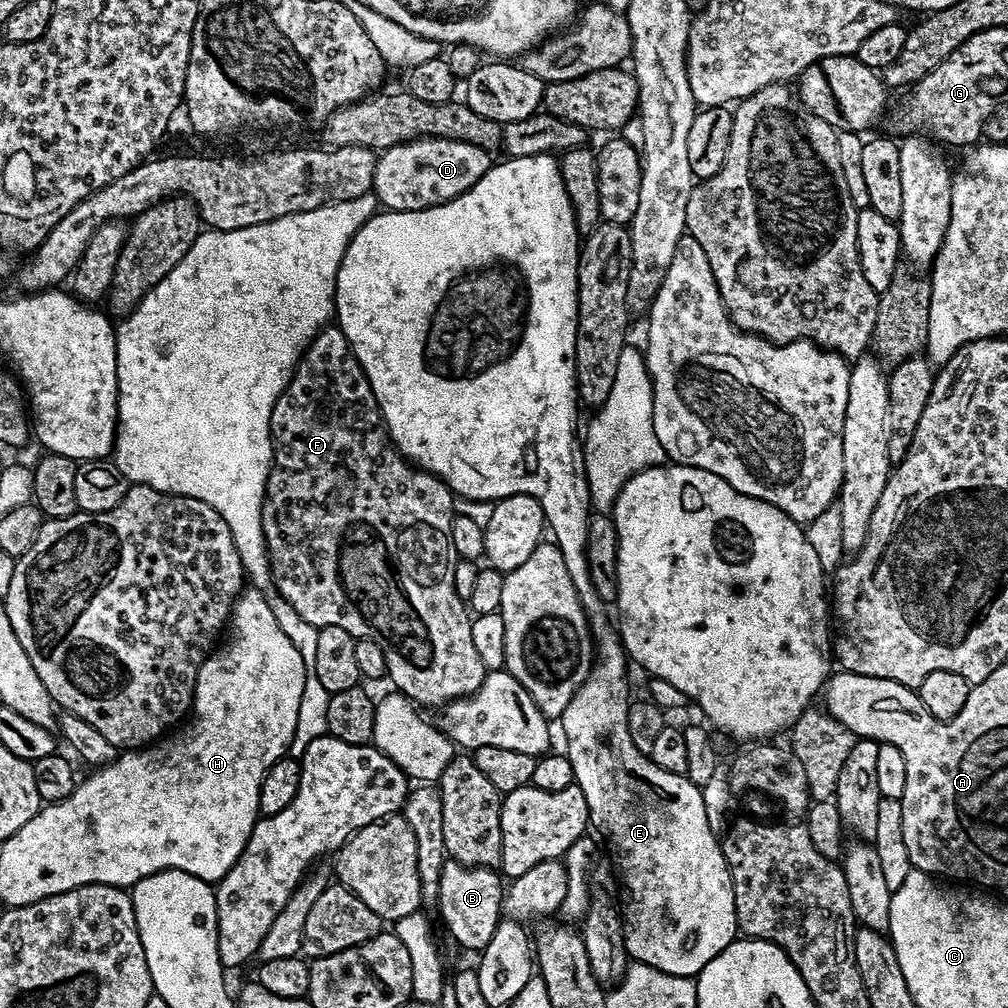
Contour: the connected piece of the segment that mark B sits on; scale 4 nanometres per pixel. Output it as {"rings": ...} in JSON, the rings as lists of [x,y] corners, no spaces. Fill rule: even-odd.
{"rings":[[[448,858],[442,866],[441,882],[438,885],[436,904],[448,932],[464,948],[473,954],[484,951],[494,938],[504,911],[505,881],[499,871],[490,868],[471,868]],[[501,880],[501,881],[500,881]]]}

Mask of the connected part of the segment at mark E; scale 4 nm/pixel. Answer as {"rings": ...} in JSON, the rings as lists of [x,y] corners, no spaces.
{"rings":[[[538,154],[537,156],[513,156],[511,158],[504,158],[504,161],[493,163],[491,170],[486,174],[482,174],[482,178],[478,178],[478,182],[470,190],[466,190],[458,198],[454,198],[450,202],[442,202],[438,206],[430,206],[422,210],[410,210],[409,212],[390,212],[387,210],[377,211],[376,215],[371,216],[368,221],[363,224],[359,230],[354,234],[354,238],[350,242],[350,246],[346,250],[346,254],[340,263],[338,270],[338,278],[336,279],[336,310],[334,313],[335,323],[342,330],[342,334],[346,334],[348,345],[352,347],[352,352],[358,358],[358,362],[362,366],[362,370],[366,374],[366,378],[370,382],[370,390],[374,390],[374,398],[380,407],[380,413],[384,419],[384,425],[388,428],[388,437],[392,439],[396,449],[402,453],[405,460],[412,461],[417,468],[422,469],[423,472],[434,474],[438,479],[447,486],[452,492],[453,497],[464,500],[488,500],[487,502],[495,502],[502,498],[510,498],[514,494],[526,494],[527,496],[536,497],[536,501],[544,506],[544,522],[547,531],[550,533],[551,539],[558,546],[558,550],[562,550],[562,559],[566,562],[566,571],[570,573],[570,582],[574,582],[574,590],[578,594],[581,606],[584,607],[584,615],[588,617],[588,631],[591,632],[594,641],[594,659],[589,667],[588,676],[578,686],[578,690],[574,694],[574,698],[570,698],[570,706],[566,706],[564,713],[558,717],[558,724],[564,727],[564,740],[568,743],[566,755],[570,766],[574,766],[574,782],[582,790],[582,794],[586,794],[586,806],[588,807],[588,819],[593,829],[604,835],[606,843],[612,847],[612,856],[616,859],[616,864],[620,867],[620,880],[624,883],[624,888],[628,891],[628,901],[622,904],[622,915],[624,917],[624,937],[626,938],[626,950],[629,957],[637,964],[645,964],[646,966],[654,966],[654,970],[662,970],[666,974],[674,974],[675,976],[691,976],[693,978],[699,976],[700,971],[706,966],[706,962],[710,962],[710,958],[714,958],[718,954],[722,954],[722,950],[726,950],[726,946],[730,946],[732,941],[737,939],[738,929],[736,927],[736,911],[734,910],[734,890],[732,889],[732,879],[730,878],[730,870],[728,863],[724,857],[724,850],[721,841],[718,839],[717,833],[710,830],[710,824],[706,818],[706,809],[703,805],[703,794],[701,792],[701,785],[690,782],[687,776],[679,776],[678,774],[670,774],[670,770],[662,770],[662,766],[658,766],[652,761],[652,757],[647,752],[638,750],[638,746],[634,746],[634,738],[630,738],[630,726],[628,725],[628,706],[630,703],[630,695],[628,696],[628,664],[630,665],[629,657],[624,651],[623,644],[620,643],[620,638],[617,629],[608,621],[608,616],[604,613],[606,608],[605,601],[600,599],[598,590],[594,590],[594,582],[590,578],[590,570],[586,562],[586,530],[590,530],[590,518],[594,514],[592,506],[592,499],[590,498],[590,490],[586,482],[586,470],[584,469],[584,454],[582,451],[581,441],[578,439],[578,428],[576,432],[576,404],[578,405],[578,397],[576,395],[576,327],[578,326],[578,270],[580,269],[580,249],[582,247],[582,233],[580,227],[576,225],[576,215],[572,209],[570,198],[566,194],[566,186],[562,182],[562,174],[560,173],[560,162],[555,155],[552,154]]]}

